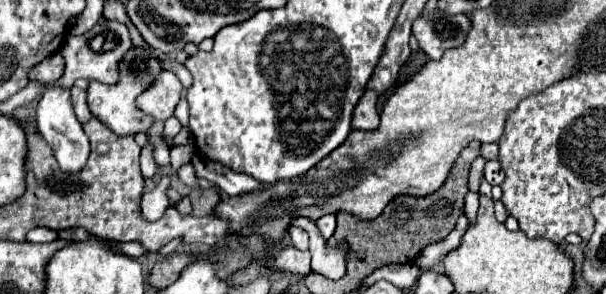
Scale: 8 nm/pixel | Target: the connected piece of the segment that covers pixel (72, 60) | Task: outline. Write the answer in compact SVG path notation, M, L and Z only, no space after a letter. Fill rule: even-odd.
M99 19L99 23L85 35L79 35L79 37L67 37L63 41L63 47L61 47L61 53L65 57L65 75L57 81L57 85L60 87L73 87L73 83L79 79L79 77L85 77L85 79L95 79L95 81L101 81L101 83L115 83L119 81L119 63L123 61L125 53L133 47L131 43L131 37L129 37L129 29L125 23L119 23L119 21L109 21L109 19ZM97 37L119 37L119 45L107 53L101 51L101 47L93 47L93 39Z

